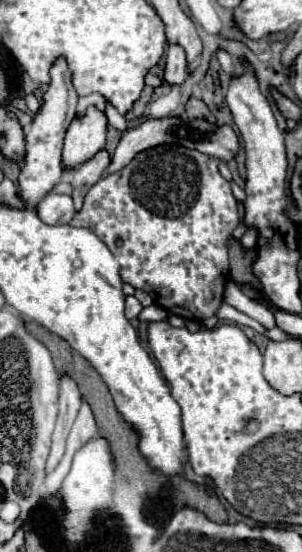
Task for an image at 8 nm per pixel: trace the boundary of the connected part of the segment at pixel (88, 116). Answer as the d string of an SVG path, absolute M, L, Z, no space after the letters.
M88 106L82 116L76 116L64 138L62 166L76 168L82 162L90 160L98 150L106 146L108 120L102 110L96 106Z

